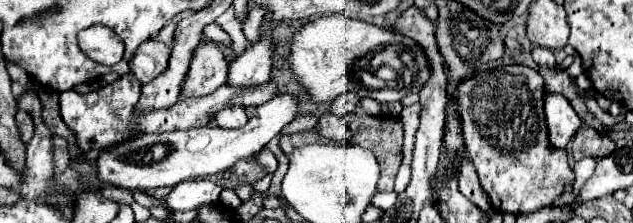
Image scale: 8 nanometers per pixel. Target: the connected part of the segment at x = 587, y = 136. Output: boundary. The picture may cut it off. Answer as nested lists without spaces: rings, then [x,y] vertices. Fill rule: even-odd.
[[[581,129],[573,143],[573,153],[579,151],[579,159],[583,157],[607,157],[615,151],[615,141],[595,129]]]

